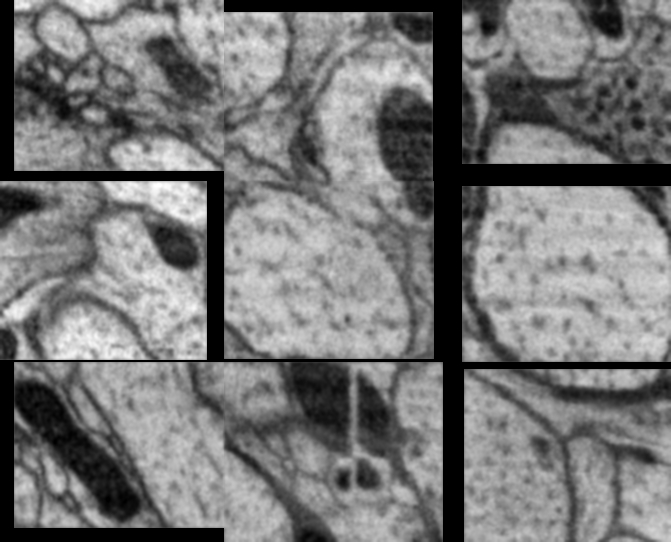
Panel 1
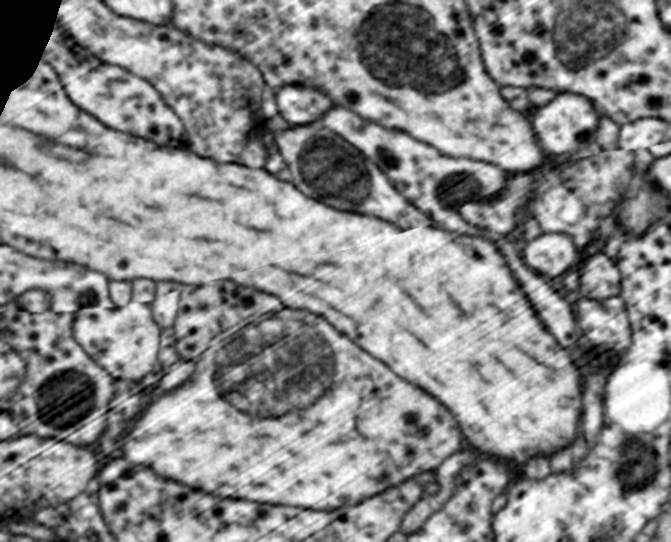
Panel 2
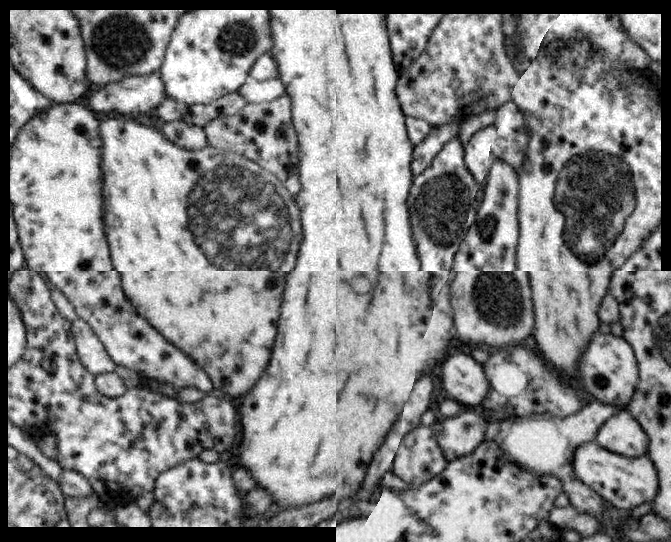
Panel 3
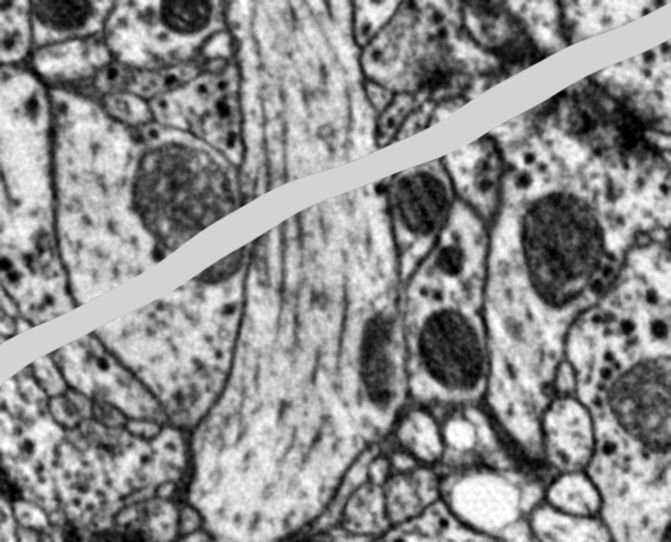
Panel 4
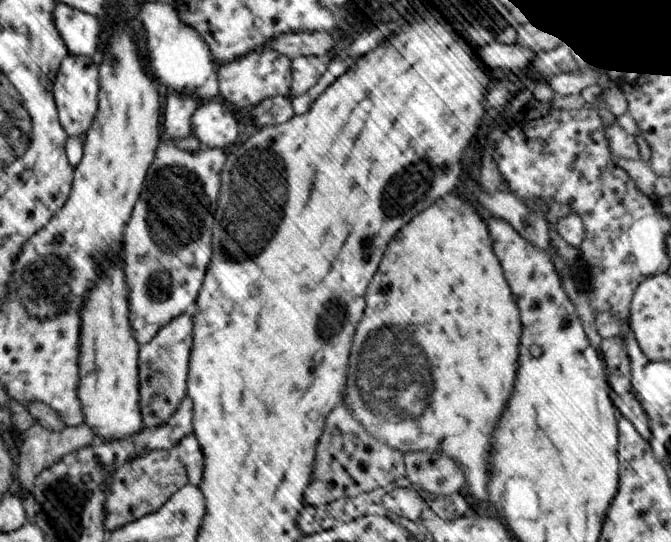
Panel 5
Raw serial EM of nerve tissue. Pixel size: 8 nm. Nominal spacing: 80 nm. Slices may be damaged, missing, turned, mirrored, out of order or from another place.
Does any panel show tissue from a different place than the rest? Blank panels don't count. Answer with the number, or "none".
1

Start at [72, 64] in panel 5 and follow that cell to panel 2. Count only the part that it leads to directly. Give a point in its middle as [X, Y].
[569, 122]

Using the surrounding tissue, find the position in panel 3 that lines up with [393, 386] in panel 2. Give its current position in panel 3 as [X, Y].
[267, 309]

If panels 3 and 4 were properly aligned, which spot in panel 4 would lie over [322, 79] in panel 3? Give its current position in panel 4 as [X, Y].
[267, 57]

